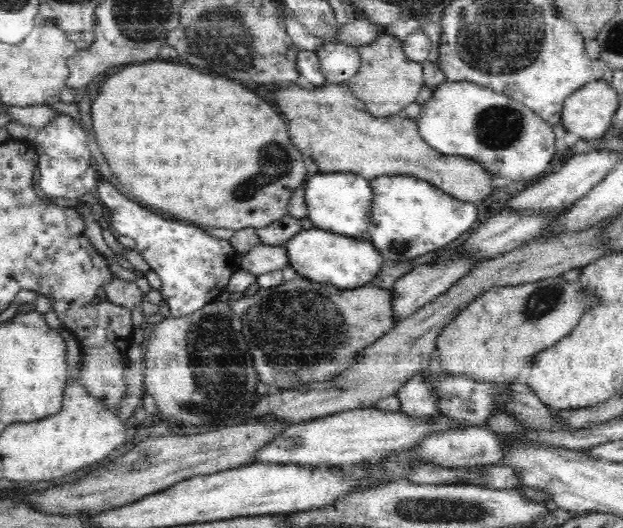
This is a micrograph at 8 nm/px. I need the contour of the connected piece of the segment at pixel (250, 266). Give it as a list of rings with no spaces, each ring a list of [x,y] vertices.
[[[260,243],[240,256],[239,264],[243,271],[259,276],[276,271],[288,264],[288,252],[284,246],[271,246]]]

